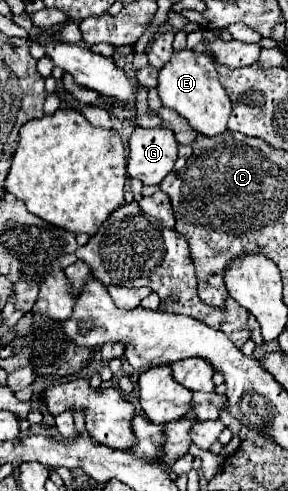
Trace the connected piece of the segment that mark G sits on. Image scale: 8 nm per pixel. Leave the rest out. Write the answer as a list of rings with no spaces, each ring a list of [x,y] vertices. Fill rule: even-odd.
[[[164,127],[154,129],[134,129],[130,135],[130,155],[128,155],[128,177],[140,179],[142,185],[160,185],[162,179],[174,169],[178,157],[178,143],[174,141],[174,133]]]

